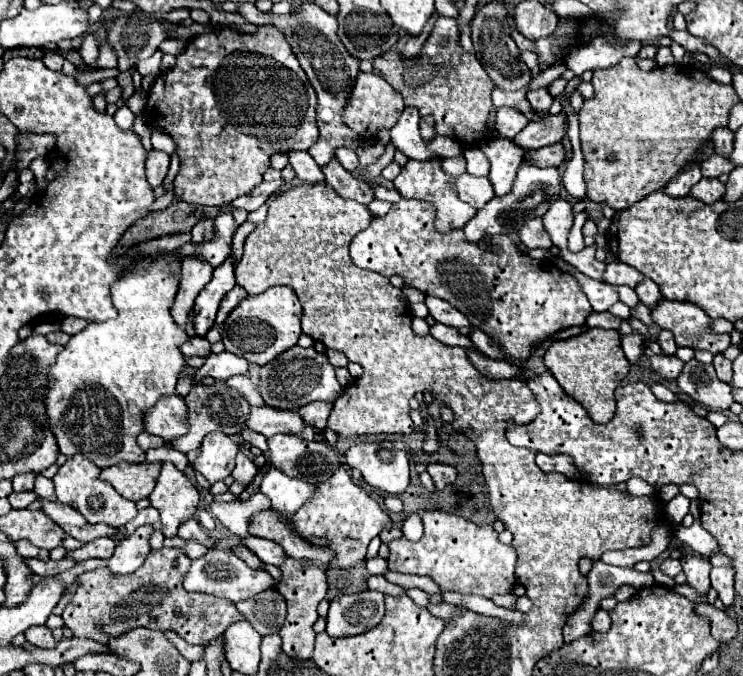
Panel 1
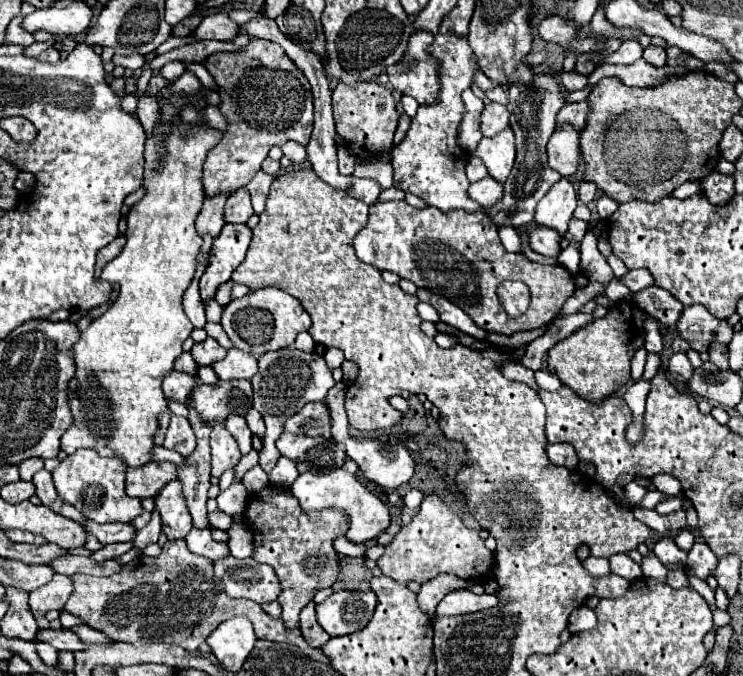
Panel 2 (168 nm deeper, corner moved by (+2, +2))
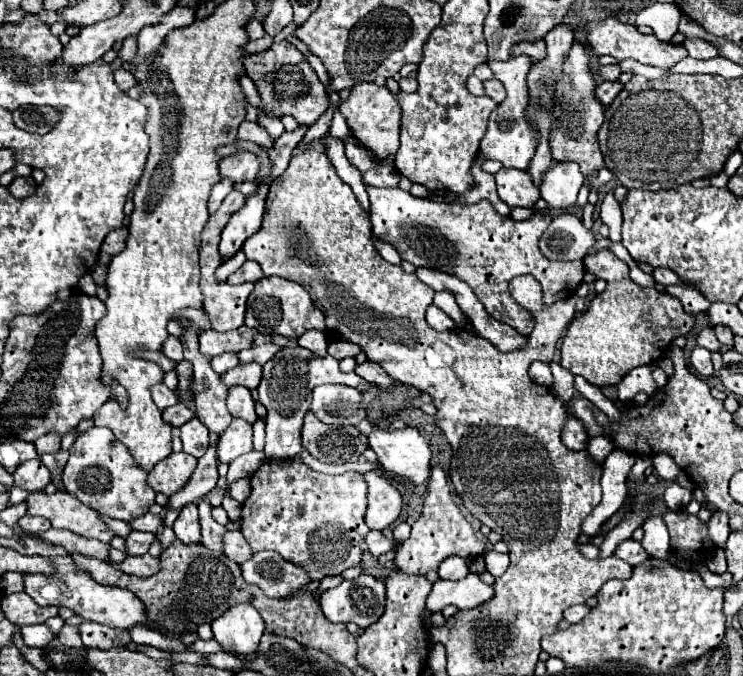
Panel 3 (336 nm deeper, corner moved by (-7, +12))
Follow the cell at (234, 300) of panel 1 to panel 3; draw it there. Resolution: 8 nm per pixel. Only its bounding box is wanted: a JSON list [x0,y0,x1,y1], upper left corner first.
[228,260,262,284]

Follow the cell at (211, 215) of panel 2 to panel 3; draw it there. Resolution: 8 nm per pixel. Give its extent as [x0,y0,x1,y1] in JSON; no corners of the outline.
[220,152,258,184]

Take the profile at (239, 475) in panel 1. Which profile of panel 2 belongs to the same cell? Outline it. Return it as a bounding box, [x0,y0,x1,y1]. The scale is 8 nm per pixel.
[225,414,251,454]

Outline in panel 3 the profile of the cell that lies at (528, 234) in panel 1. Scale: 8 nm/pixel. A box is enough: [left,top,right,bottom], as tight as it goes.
[540,214,594,260]

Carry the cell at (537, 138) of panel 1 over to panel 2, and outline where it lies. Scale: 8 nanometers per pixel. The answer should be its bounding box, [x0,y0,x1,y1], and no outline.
[557,100,589,130]

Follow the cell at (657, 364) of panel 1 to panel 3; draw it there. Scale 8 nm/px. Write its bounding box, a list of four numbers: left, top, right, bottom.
[690,346,714,376]

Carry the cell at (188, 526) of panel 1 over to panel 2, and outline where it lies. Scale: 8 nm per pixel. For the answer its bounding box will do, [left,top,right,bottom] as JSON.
[185,528,229,560]

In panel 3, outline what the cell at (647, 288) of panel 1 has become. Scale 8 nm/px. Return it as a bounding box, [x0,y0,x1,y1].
[666,284,710,316]

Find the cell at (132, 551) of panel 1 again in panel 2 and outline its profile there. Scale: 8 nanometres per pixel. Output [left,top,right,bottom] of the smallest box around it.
[133,510,161,550]

